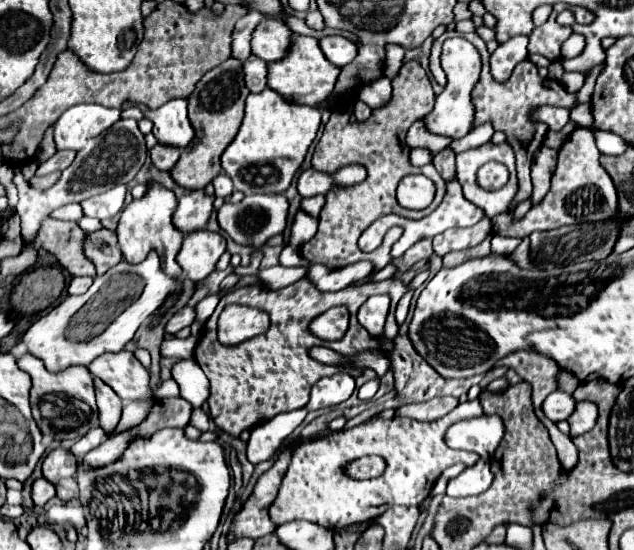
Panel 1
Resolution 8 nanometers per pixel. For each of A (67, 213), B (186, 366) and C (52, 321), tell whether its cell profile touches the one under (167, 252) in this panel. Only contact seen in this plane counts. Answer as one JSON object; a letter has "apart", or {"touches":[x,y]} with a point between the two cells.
{"A":"apart","B":"apart","C":{"touches":[159,263]}}

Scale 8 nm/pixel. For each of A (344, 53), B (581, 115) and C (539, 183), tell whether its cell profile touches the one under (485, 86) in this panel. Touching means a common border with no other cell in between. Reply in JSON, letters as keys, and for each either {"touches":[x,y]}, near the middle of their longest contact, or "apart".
{"A":"apart","B":{"touches":[579,103]},"C":{"touches":[535,155]}}

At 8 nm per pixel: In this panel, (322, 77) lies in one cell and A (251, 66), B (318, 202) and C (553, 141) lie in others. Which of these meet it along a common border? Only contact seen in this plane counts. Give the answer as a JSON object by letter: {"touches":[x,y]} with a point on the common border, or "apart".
{"A":{"touches":[267,74]},"B":"apart","C":"apart"}

